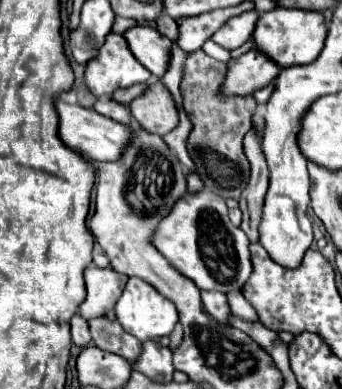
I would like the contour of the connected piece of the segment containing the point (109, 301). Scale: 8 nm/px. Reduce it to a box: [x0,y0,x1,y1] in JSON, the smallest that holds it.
[80,265,128,319]

